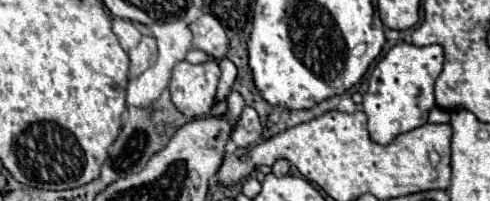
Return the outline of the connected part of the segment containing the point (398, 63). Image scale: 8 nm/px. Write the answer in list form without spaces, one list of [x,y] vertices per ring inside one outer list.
[[[399,42],[375,66],[369,76],[369,90],[363,94],[363,108],[369,118],[369,134],[377,144],[391,144],[399,134],[409,132],[427,122],[429,110],[435,106],[433,86],[443,70],[443,48],[439,44],[415,46]]]

